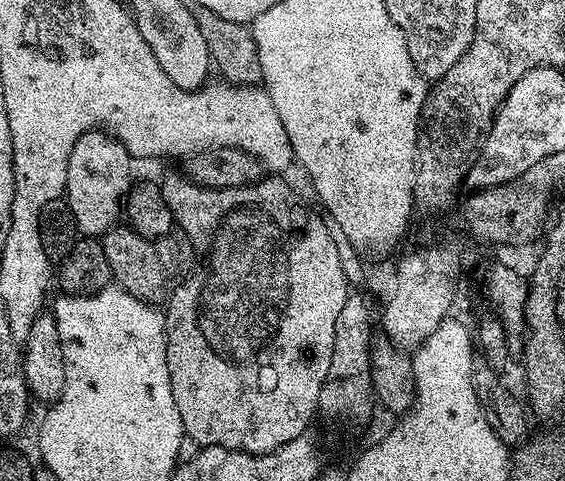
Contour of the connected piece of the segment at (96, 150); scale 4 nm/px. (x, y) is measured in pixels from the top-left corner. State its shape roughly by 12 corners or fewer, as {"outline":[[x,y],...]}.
{"outline":[[106,132],[73,144],[65,199],[80,231],[116,225],[133,159]]}

